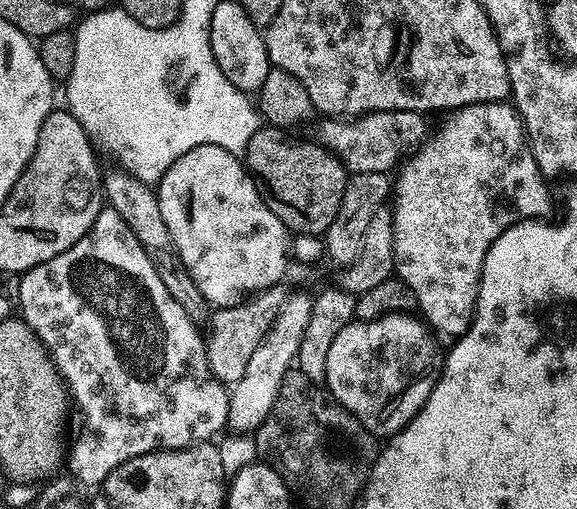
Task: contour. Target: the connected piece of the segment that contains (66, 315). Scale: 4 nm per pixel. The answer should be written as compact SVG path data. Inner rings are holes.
M104 208L102 212L97 216L97 220L93 220L93 228L85 236L81 236L81 240L77 240L77 244L73 244L73 248L69 248L65 252L61 252L57 256L53 256L53 260L49 260L45 264L37 264L37 268L28 270L26 274L22 275L18 279L19 282L19 302L17 298L17 306L19 306L23 311L21 311L21 317L23 321L28 322L28 324L35 329L36 334L39 335L39 339L43 341L43 345L50 350L52 357L55 359L55 366L58 367L60 374L63 375L66 385L69 387L70 395L79 404L80 410L83 412L84 416L87 417L87 435L76 444L75 447L70 447L69 457L66 459L65 466L69 471L71 469L71 474L79 482L84 482L87 486L95 486L95 488L102 487L103 481L114 472L118 466L125 464L129 460L133 460L137 456L142 454L152 454L155 450L180 450L186 446L194 446L196 444L206 443L214 434L224 433L227 424L227 399L228 399L228 387L224 383L220 382L218 378L214 377L210 370L207 368L207 344L204 335L199 335L200 327L193 321L192 318L187 315L185 308L181 308L181 304L177 304L177 300L173 300L173 296L169 296L169 288L165 288L165 284L161 284L161 276L157 276L157 268L153 268L153 264L149 260L149 256L145 252L145 248L141 248L141 244L137 240L137 236L129 228L129 224L125 224L125 220L116 210L110 208Z

